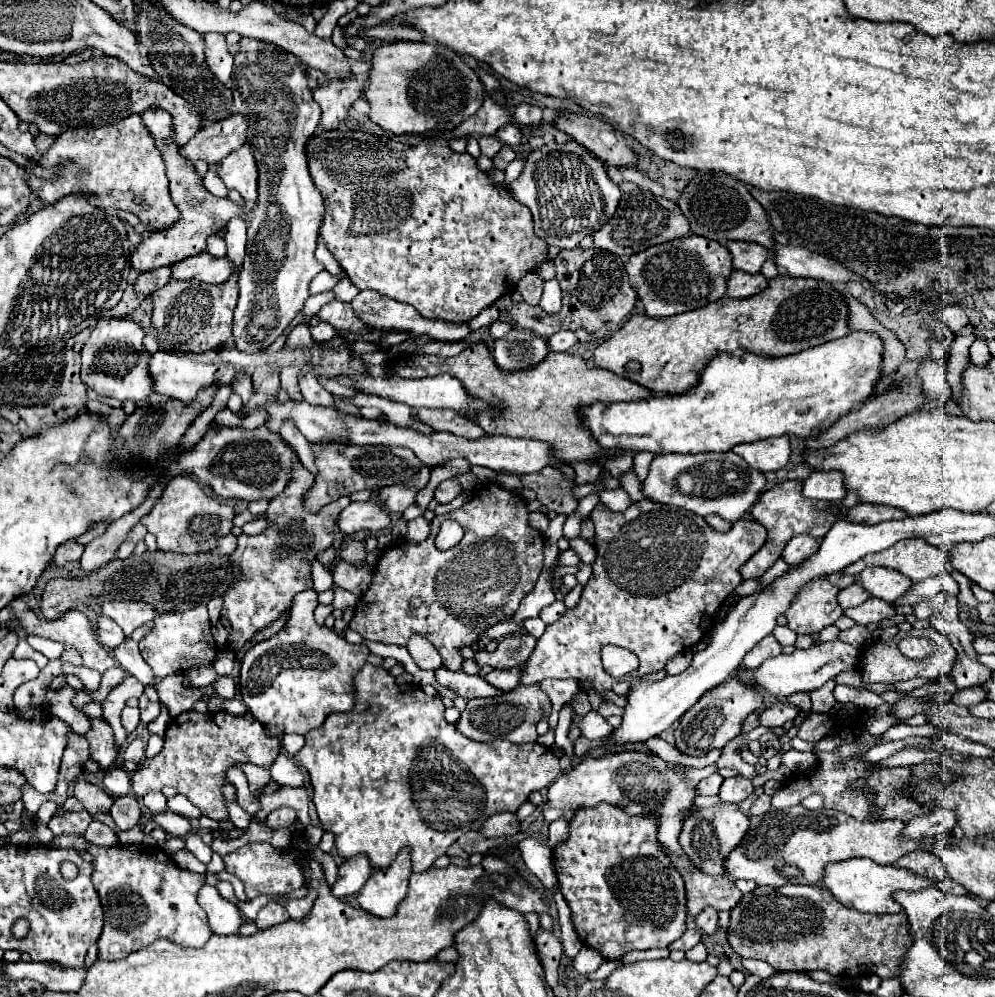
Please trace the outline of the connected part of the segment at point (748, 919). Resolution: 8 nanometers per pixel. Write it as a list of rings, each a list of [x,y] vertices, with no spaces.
[[[786,884],[782,888],[758,886],[754,892],[742,896],[738,906],[730,912],[728,942],[742,958],[764,960],[776,970],[824,970],[832,976],[858,976],[866,974],[876,966],[880,980],[900,978],[900,966],[908,948],[912,946],[910,924],[906,914],[862,914],[846,908],[832,898],[832,892],[824,886],[802,886]]]

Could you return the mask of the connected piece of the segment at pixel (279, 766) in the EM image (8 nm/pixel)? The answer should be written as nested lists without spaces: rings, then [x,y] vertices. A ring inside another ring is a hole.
[[[280,754],[276,758],[276,762],[270,768],[270,774],[272,774],[272,780],[280,782],[282,786],[302,786],[304,784],[302,768],[288,754]]]

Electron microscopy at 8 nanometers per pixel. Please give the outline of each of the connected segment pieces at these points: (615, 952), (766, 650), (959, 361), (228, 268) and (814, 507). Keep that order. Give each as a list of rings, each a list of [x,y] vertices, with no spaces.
[[[598,804],[594,808],[582,808],[576,818],[570,822],[570,836],[566,842],[558,844],[554,848],[554,866],[556,866],[556,874],[558,874],[558,882],[562,888],[562,894],[572,910],[572,924],[574,930],[578,934],[578,938],[588,944],[588,948],[598,950],[606,960],[618,960],[622,958],[626,952],[632,950],[648,950],[648,948],[668,948],[674,940],[678,940],[682,936],[682,932],[686,930],[686,894],[684,894],[684,882],[680,878],[680,874],[676,872],[676,868],[672,866],[672,862],[668,860],[668,856],[662,852],[660,842],[656,838],[658,834],[658,822],[656,816],[628,816],[624,814],[618,806],[612,804]]]
[[[772,634],[764,637],[744,658],[742,658],[742,666],[744,668],[758,668],[764,660],[778,656],[781,654],[781,645],[772,636]]]
[[[968,322],[960,332],[954,334],[954,340],[952,340],[952,346],[950,346],[950,358],[948,358],[948,364],[946,364],[946,378],[948,378],[948,384],[952,388],[952,400],[960,398],[960,384],[962,384],[962,372],[970,360],[968,356],[968,348],[972,346],[972,342],[976,340],[976,326],[972,322]]]
[[[208,252],[190,256],[170,266],[172,280],[200,280],[206,284],[222,284],[232,274],[232,262],[228,258],[214,258]]]
[[[784,480],[772,490],[764,492],[751,512],[756,522],[760,522],[764,528],[768,528],[768,538],[764,542],[764,548],[758,550],[740,570],[744,580],[758,580],[782,554],[786,542],[796,534],[810,534],[814,538],[824,538],[826,532],[832,528],[832,524],[838,520],[838,500],[810,500],[802,496],[802,482],[798,480]]]

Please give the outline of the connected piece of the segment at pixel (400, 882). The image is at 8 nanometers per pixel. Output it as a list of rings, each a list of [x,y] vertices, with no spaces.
[[[400,852],[390,870],[374,870],[358,892],[358,904],[372,916],[388,918],[396,914],[398,904],[406,898],[408,878],[412,874],[410,852]]]

